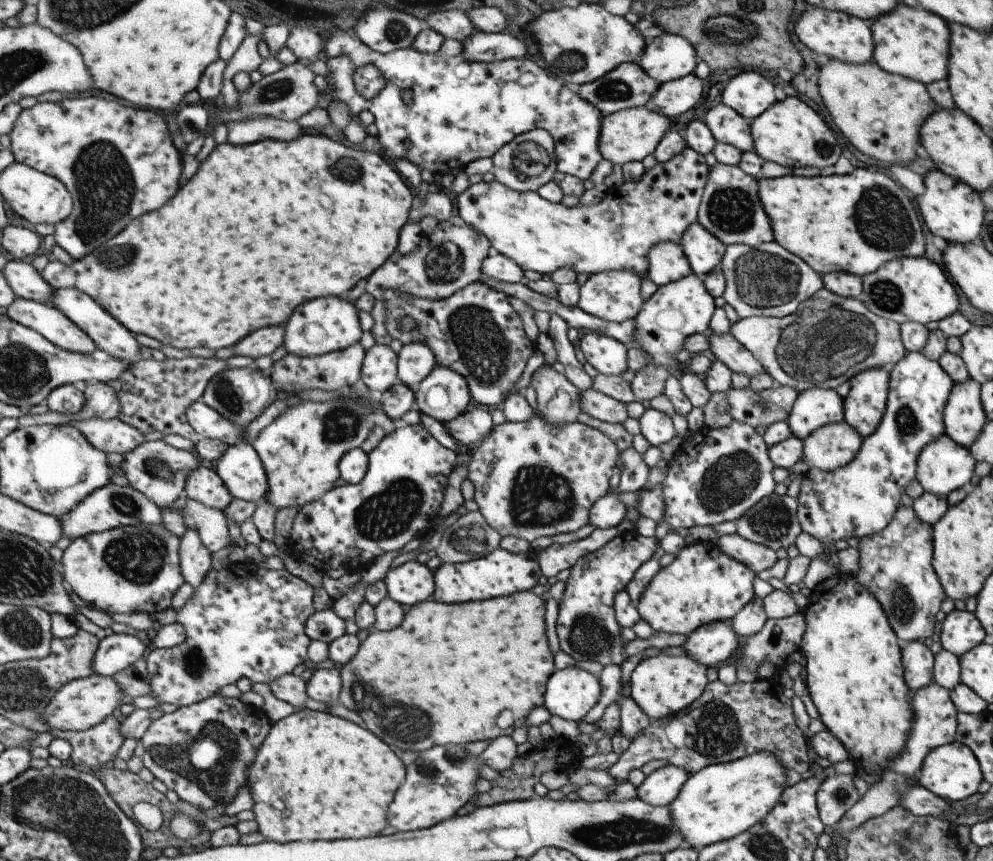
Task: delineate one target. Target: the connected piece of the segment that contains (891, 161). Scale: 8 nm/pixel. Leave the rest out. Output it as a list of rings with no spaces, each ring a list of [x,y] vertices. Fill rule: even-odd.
[[[825,59],[820,66],[817,89],[822,105],[827,109],[835,128],[865,156],[871,156],[879,162],[889,165],[906,165],[915,160],[913,149],[919,143],[919,126],[939,107],[931,100],[925,86],[912,79],[884,72],[872,61],[865,64],[845,64],[833,59]]]

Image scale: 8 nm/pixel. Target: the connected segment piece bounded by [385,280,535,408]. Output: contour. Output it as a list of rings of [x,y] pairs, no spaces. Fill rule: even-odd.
[[[485,280],[473,282],[442,300],[413,298],[399,294],[397,290],[387,290],[387,330],[402,345],[427,344],[437,358],[437,366],[451,368],[467,380],[475,402],[483,408],[499,408],[511,396],[511,388],[519,382],[527,360],[535,351],[535,344],[523,331],[519,312],[507,297],[505,292],[487,286]],[[405,316],[415,318],[417,328],[413,332],[401,330],[401,320]]]

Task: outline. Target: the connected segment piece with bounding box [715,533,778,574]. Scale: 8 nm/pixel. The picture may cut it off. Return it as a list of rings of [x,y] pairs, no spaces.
[[[736,533],[721,535],[715,546],[722,554],[741,562],[755,574],[761,573],[766,568],[772,568],[778,560],[771,548],[749,542]]]

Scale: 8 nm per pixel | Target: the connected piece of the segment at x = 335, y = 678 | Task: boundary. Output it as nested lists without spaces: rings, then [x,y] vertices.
[[[340,668],[317,669],[308,680],[309,697],[331,706],[340,703],[342,687]]]

